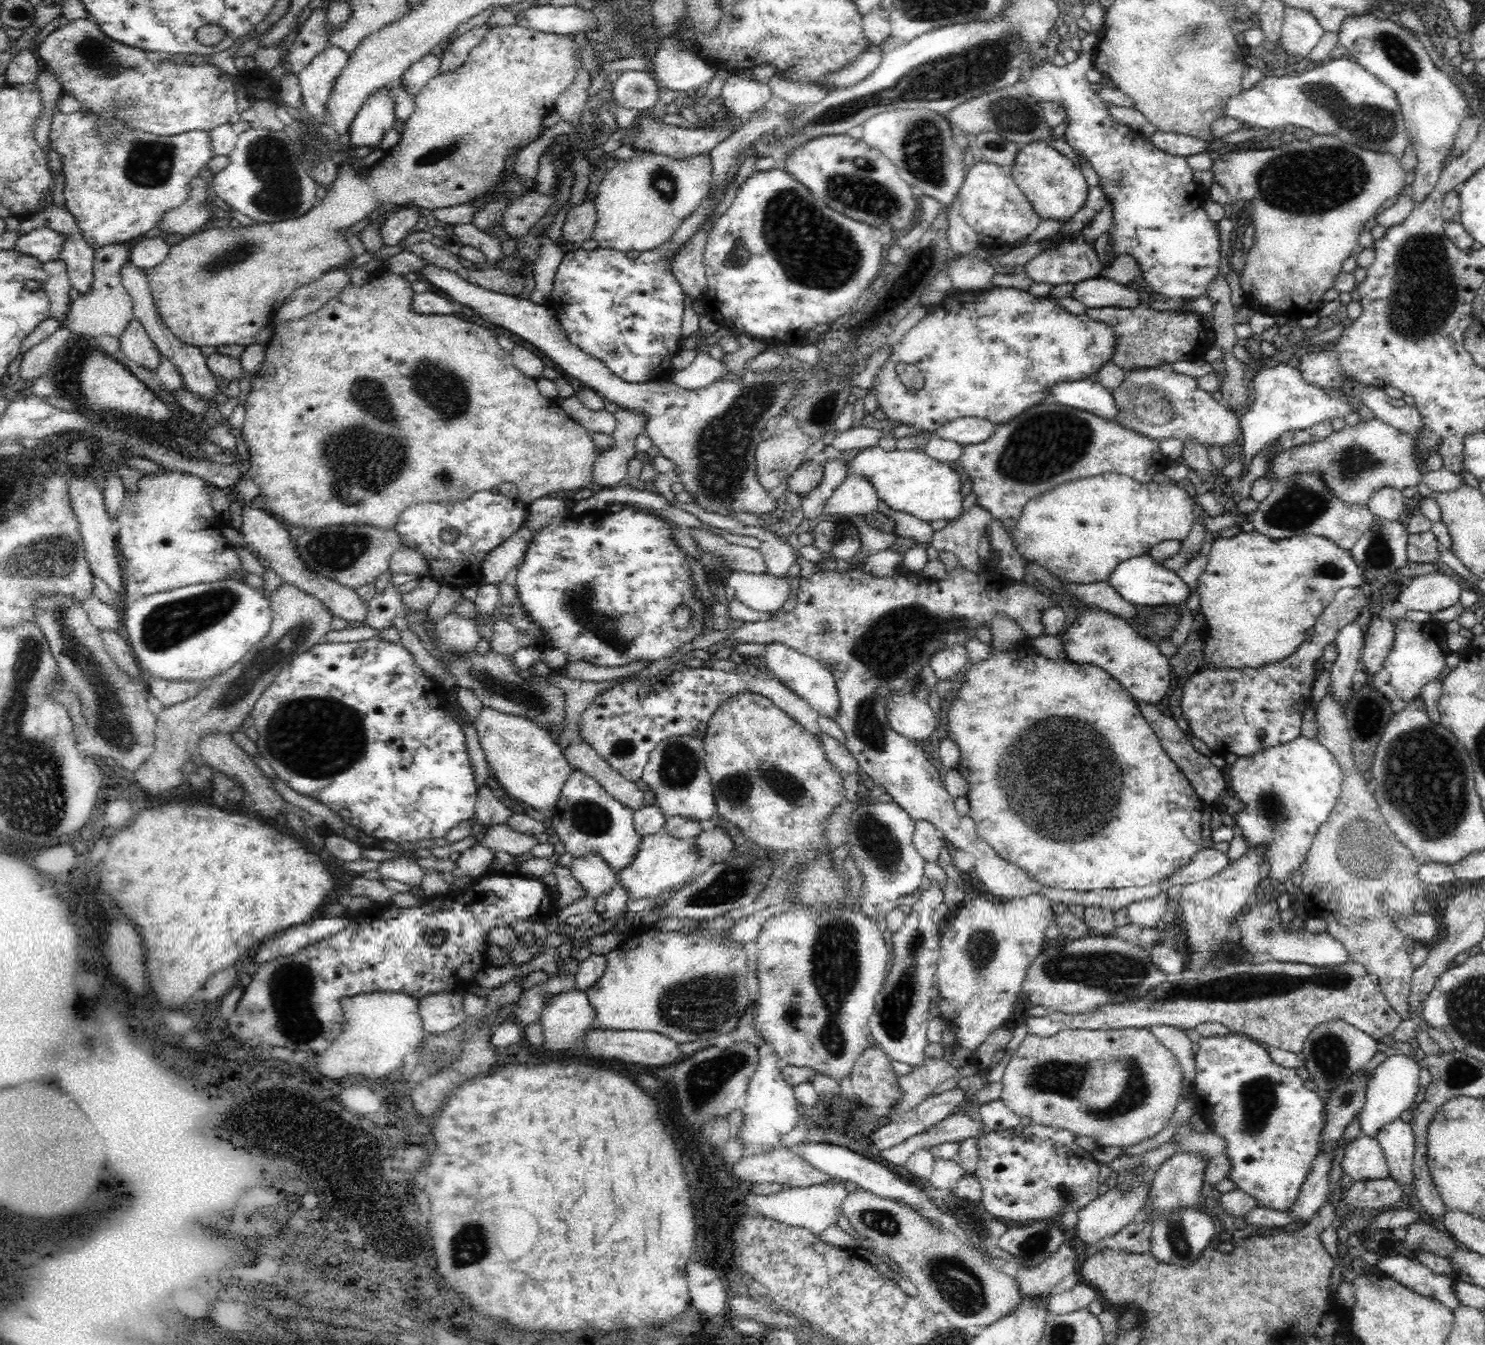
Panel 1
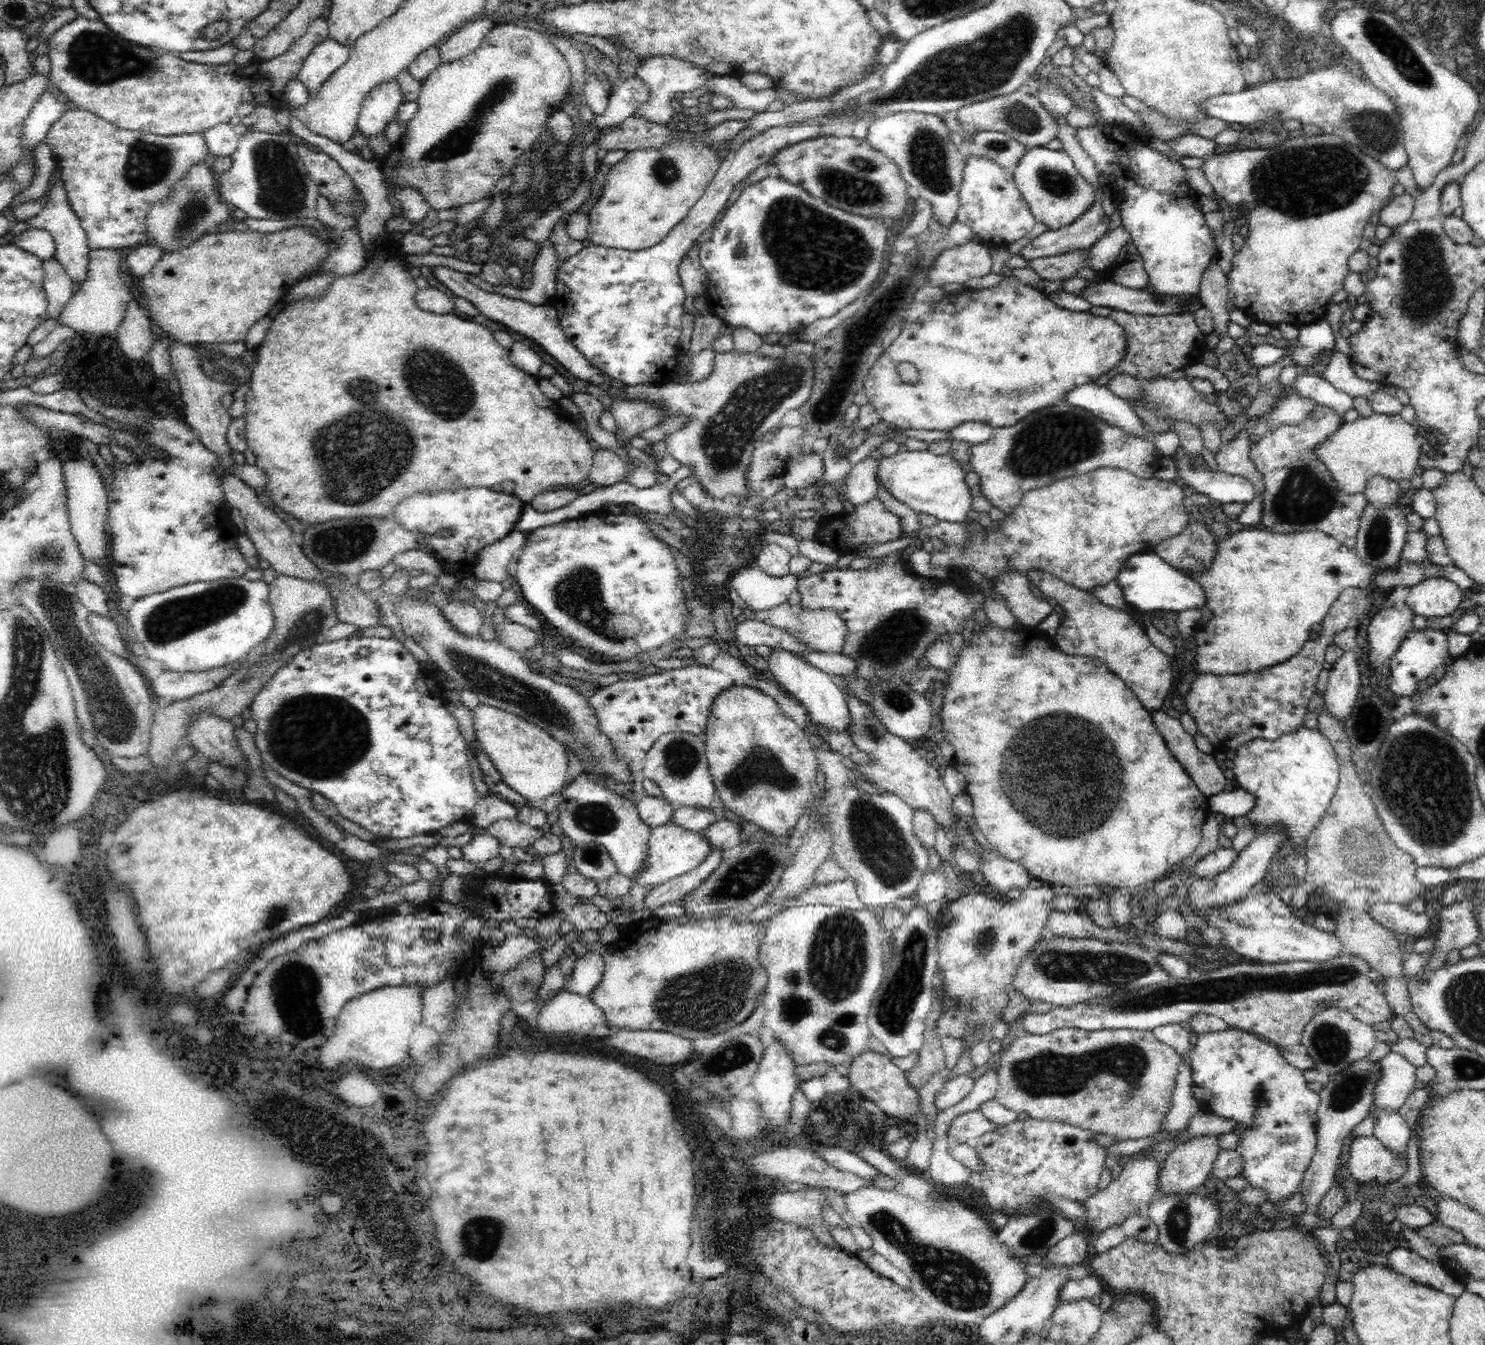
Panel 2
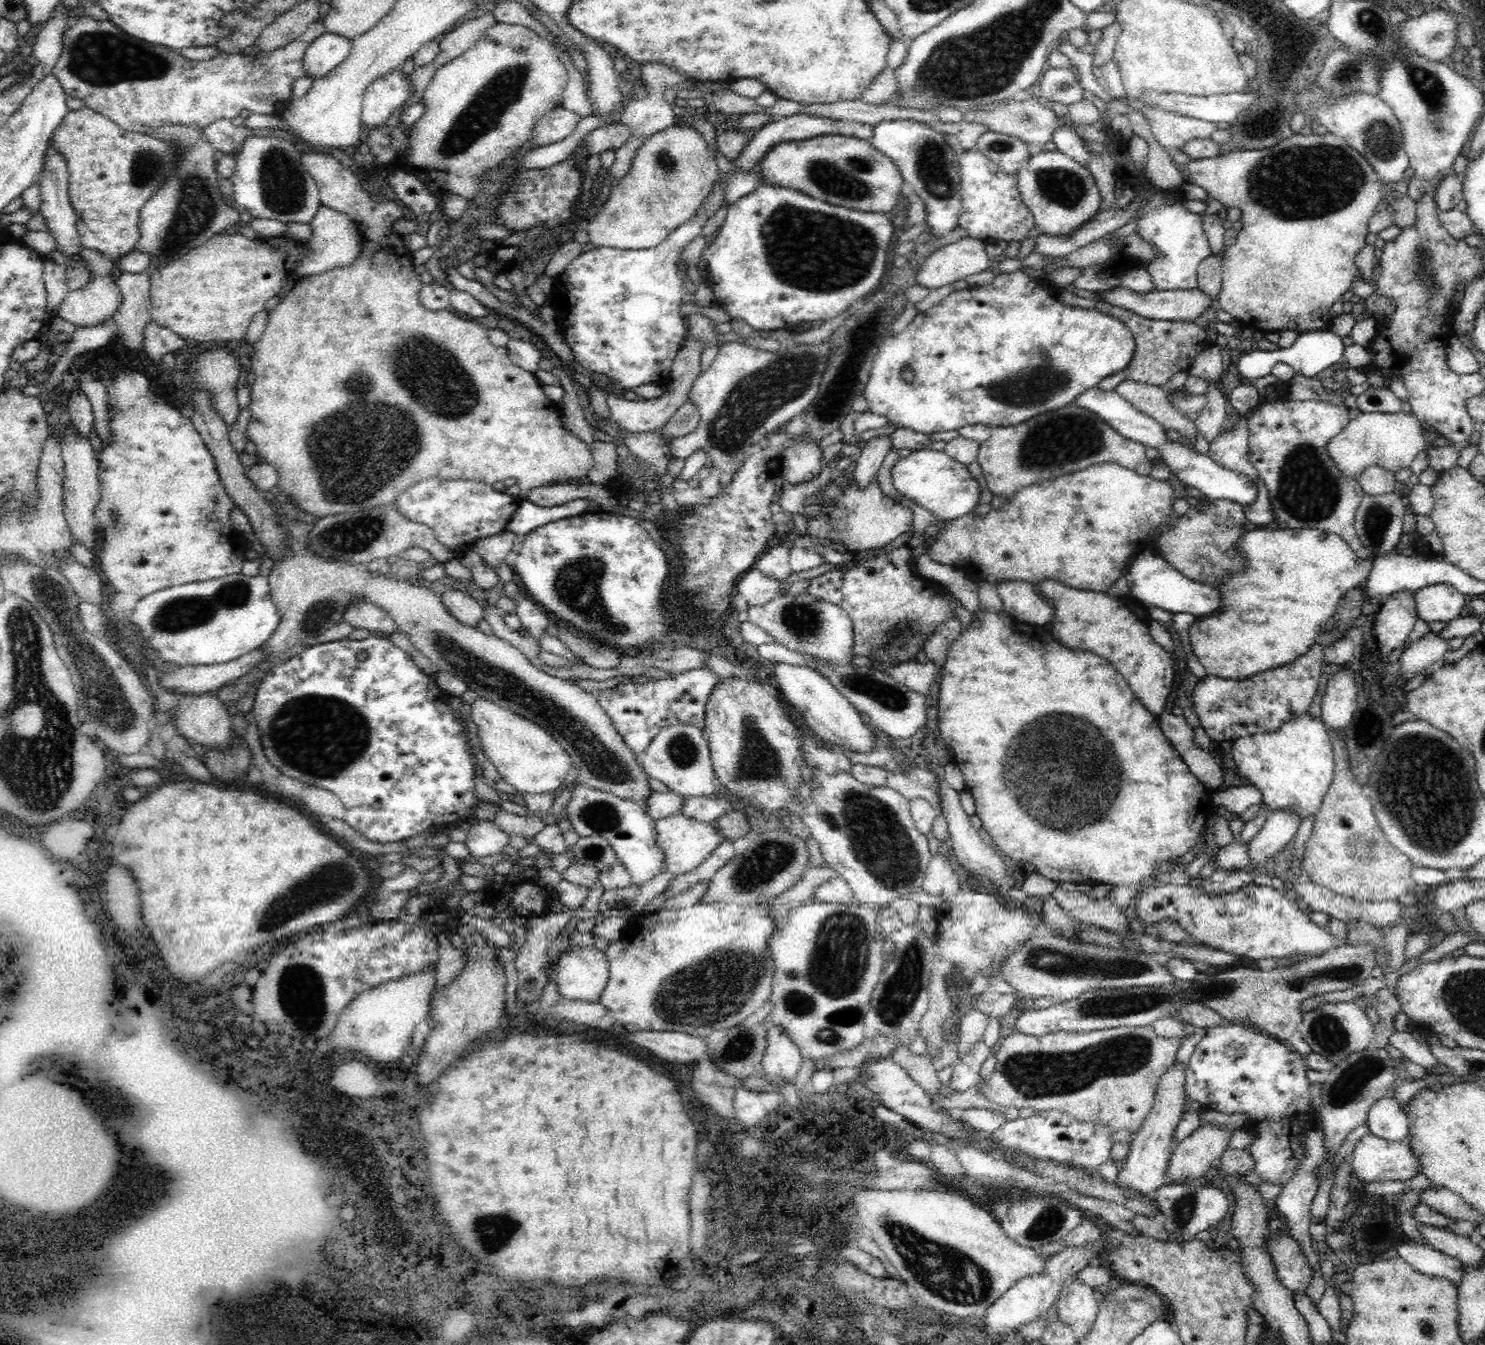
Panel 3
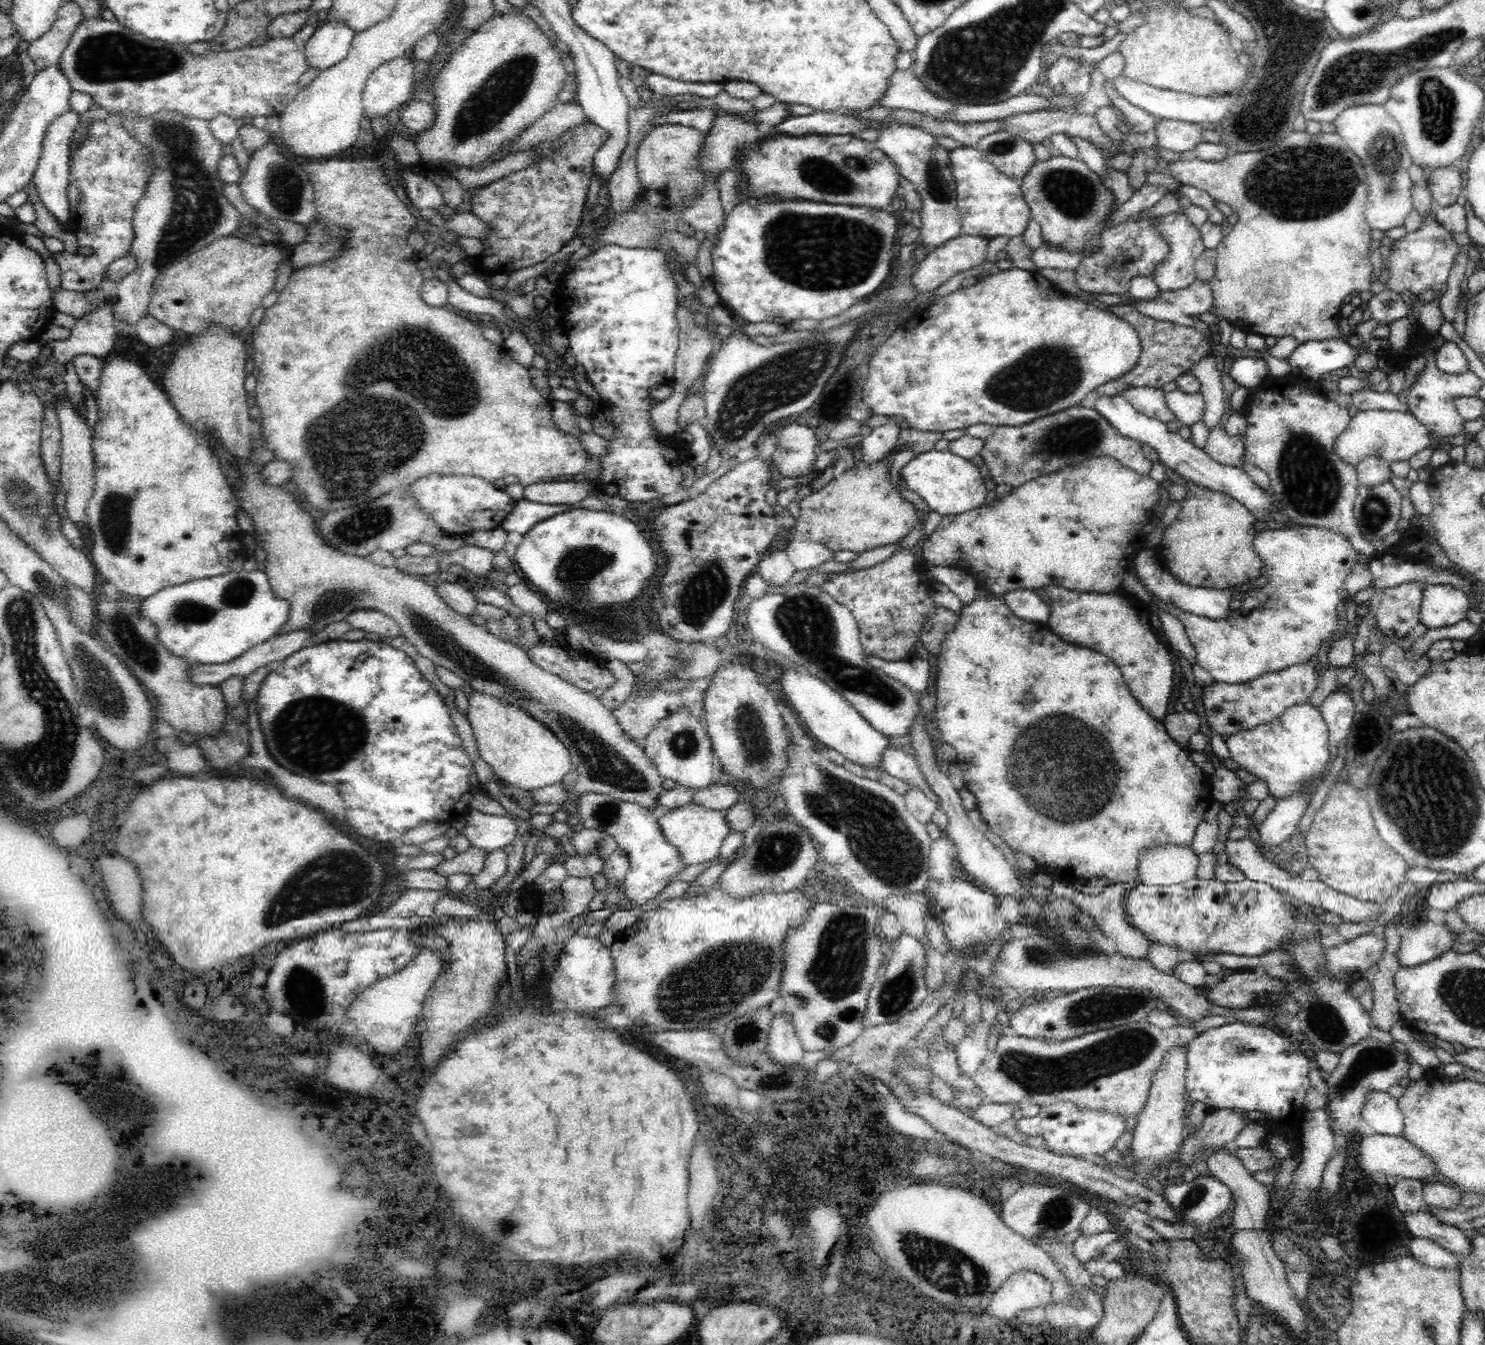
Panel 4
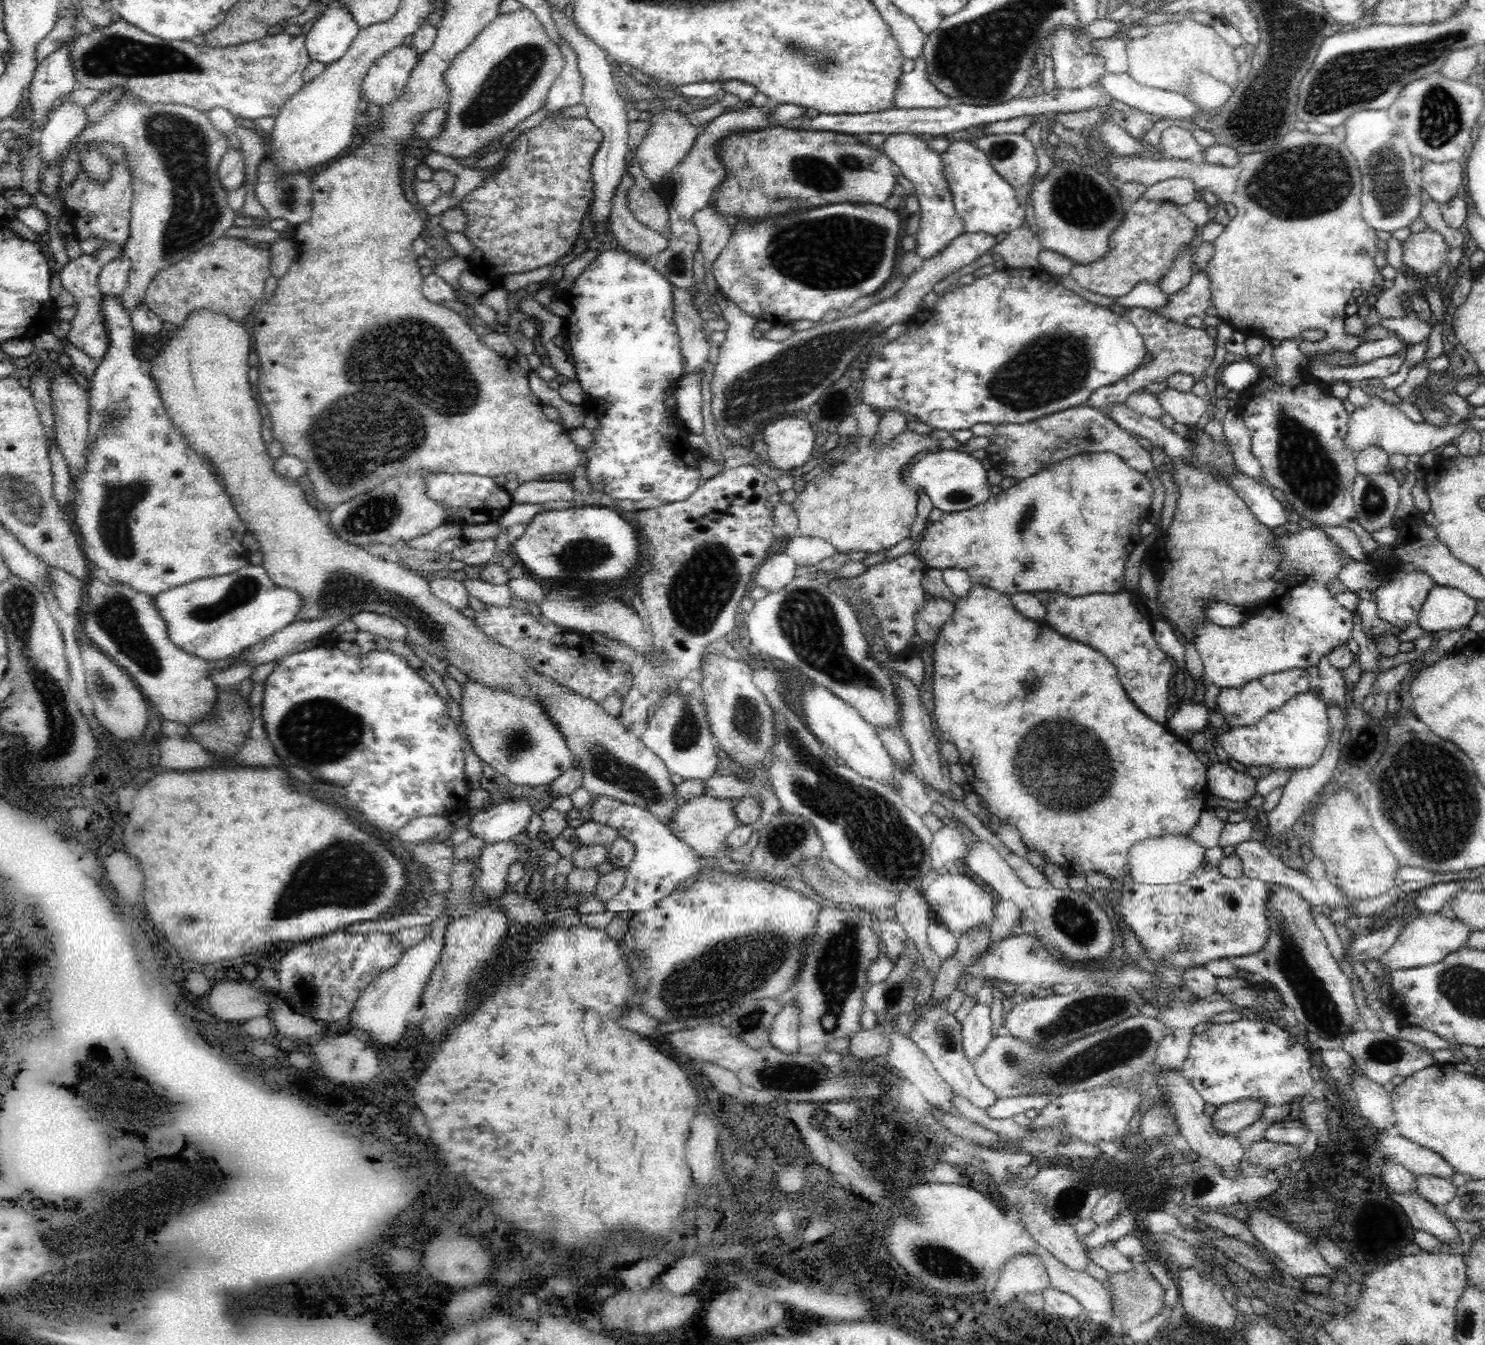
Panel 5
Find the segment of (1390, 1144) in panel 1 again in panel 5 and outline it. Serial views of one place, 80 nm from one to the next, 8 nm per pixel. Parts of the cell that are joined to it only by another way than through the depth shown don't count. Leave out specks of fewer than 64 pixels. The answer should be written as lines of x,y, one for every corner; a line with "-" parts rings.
1364,1075
1355,1077
1351,1085
1362,1118
1377,1130
1395,1133
1394,1110
1386,1089

